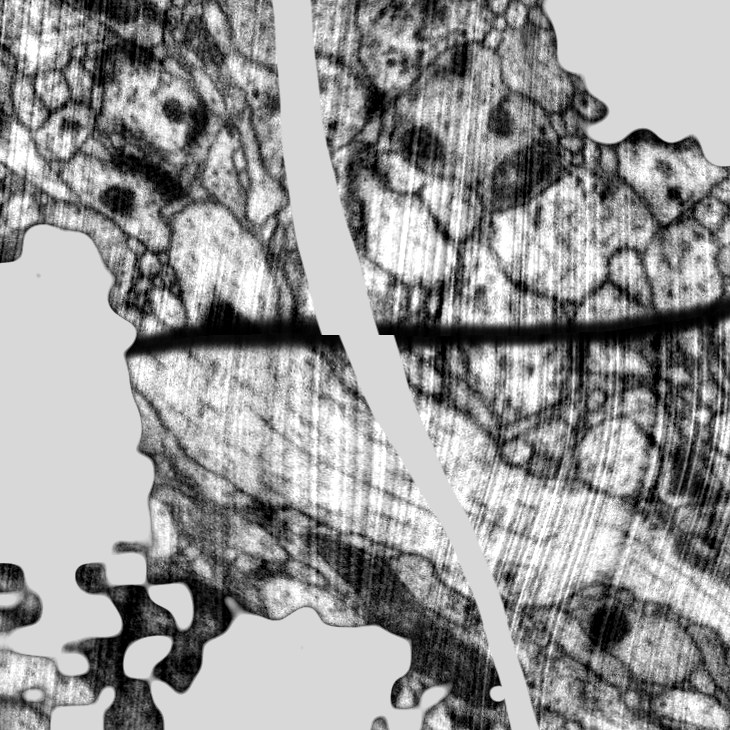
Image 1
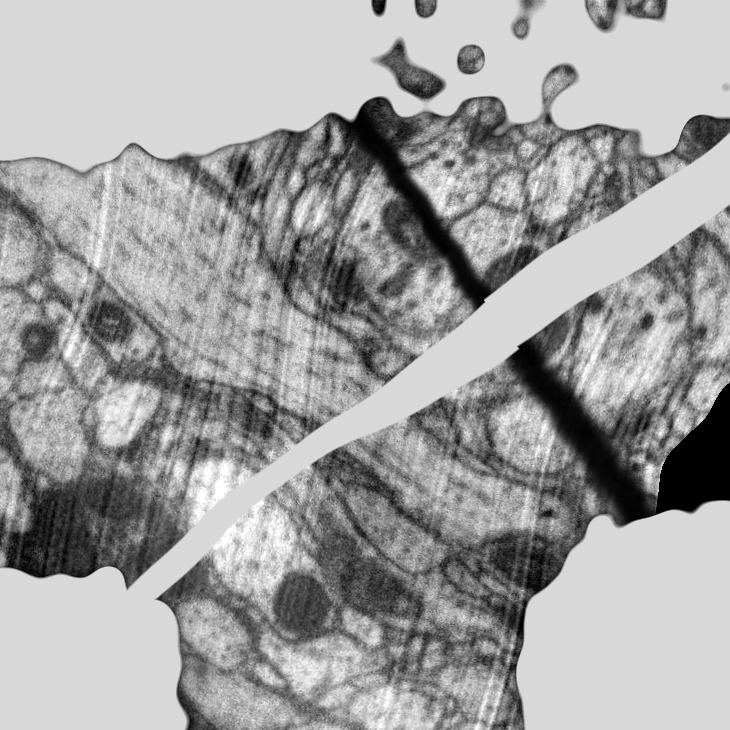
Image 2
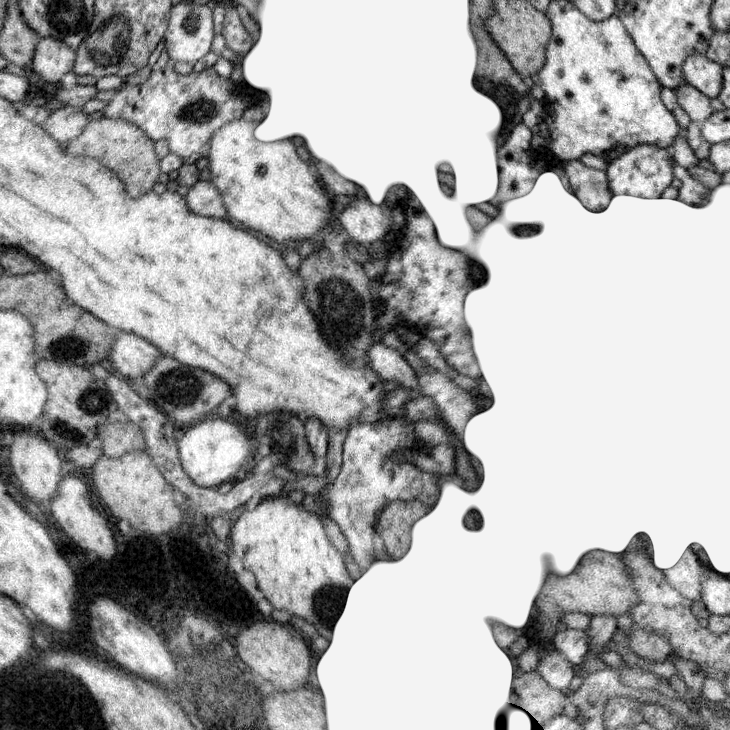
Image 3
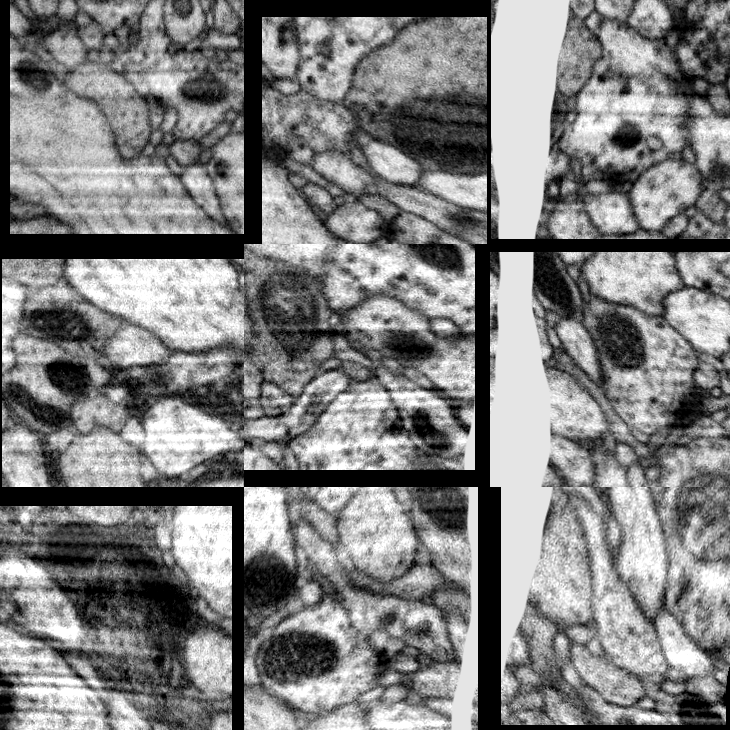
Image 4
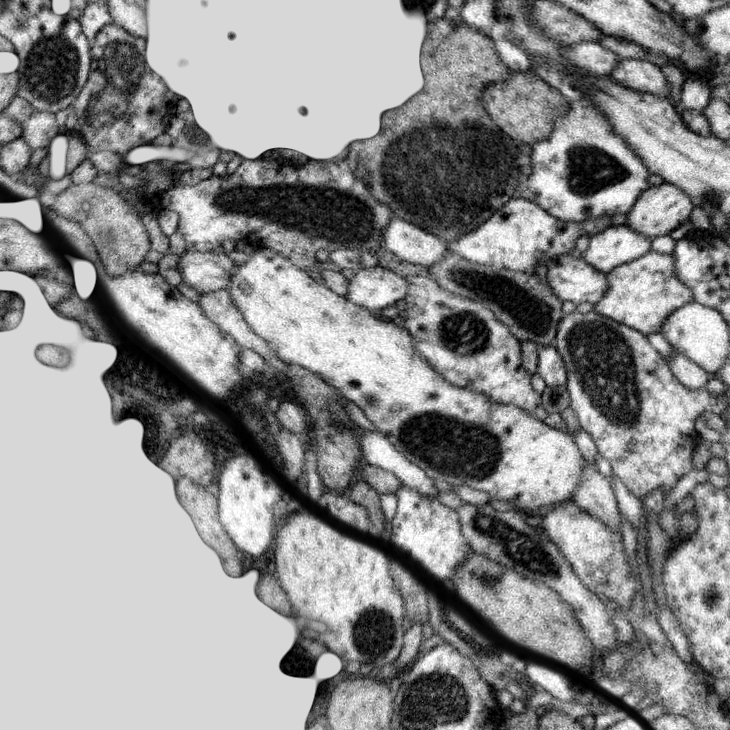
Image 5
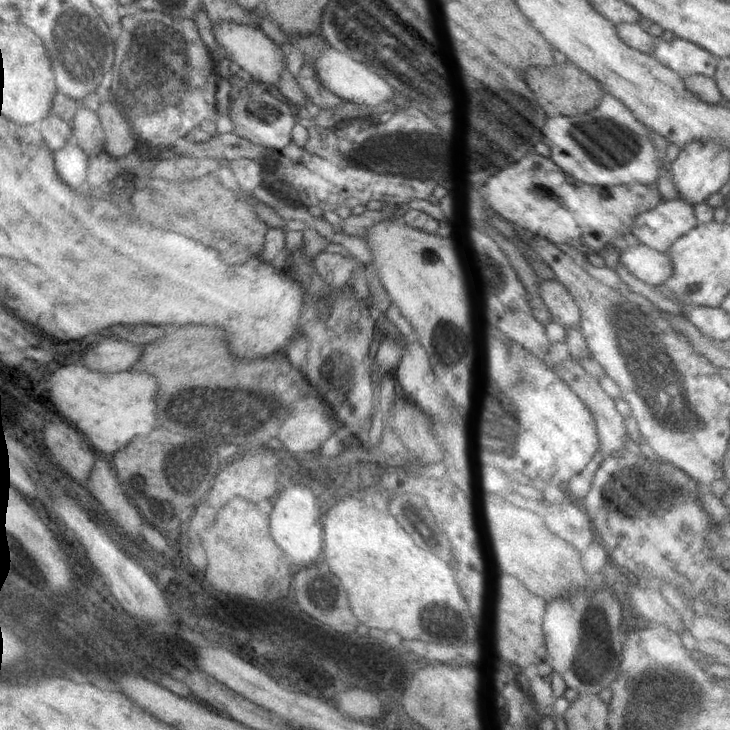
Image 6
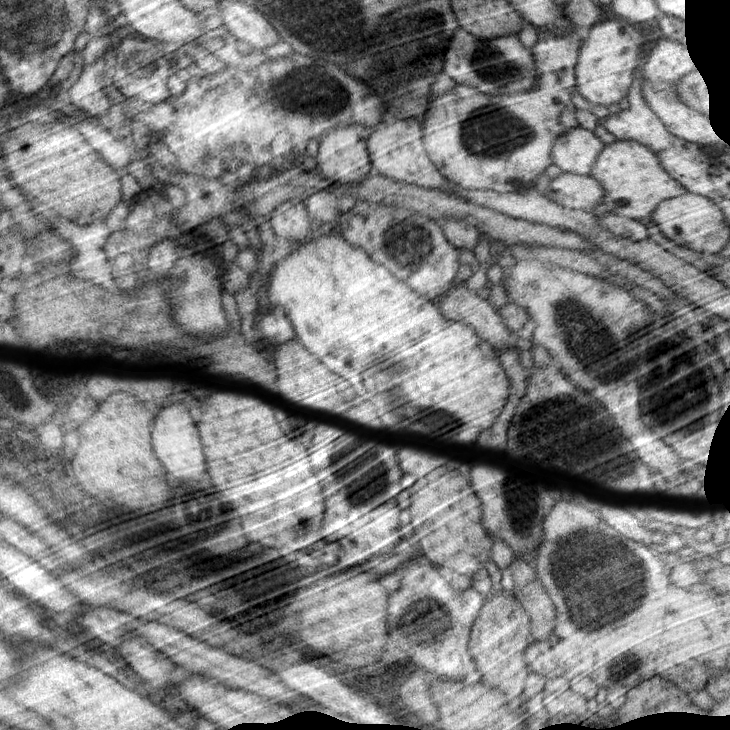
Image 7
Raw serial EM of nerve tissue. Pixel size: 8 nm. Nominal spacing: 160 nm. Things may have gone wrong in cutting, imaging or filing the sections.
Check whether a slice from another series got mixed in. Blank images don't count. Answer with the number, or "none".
none

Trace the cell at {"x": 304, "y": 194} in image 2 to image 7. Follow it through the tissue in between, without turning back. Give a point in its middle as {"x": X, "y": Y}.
{"x": 341, "y": 156}

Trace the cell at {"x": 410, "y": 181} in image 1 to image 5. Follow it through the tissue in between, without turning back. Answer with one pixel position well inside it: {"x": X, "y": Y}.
{"x": 407, "y": 242}

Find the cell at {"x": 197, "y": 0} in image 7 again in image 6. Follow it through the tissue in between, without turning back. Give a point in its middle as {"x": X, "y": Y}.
{"x": 322, "y": 98}

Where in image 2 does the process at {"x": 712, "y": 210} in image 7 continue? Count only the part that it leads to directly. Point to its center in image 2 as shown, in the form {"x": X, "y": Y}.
{"x": 629, "y": 356}

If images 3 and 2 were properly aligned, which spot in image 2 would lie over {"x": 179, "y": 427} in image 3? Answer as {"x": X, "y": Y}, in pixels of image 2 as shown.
{"x": 118, "y": 372}

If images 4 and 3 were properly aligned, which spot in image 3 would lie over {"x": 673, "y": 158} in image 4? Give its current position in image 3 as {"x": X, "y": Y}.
{"x": 646, "y": 135}

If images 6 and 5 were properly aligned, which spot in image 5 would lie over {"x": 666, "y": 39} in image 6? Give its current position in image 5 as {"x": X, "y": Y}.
{"x": 657, "y": 72}

